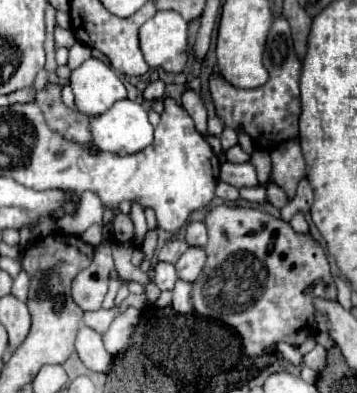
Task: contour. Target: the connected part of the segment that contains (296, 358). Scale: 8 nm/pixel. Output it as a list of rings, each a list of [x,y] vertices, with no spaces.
[[[278,343],[278,351],[280,351],[288,361],[292,361],[294,365],[298,365],[298,363],[302,361],[302,353],[300,353],[300,351],[298,351],[298,347],[294,347],[294,345]]]

